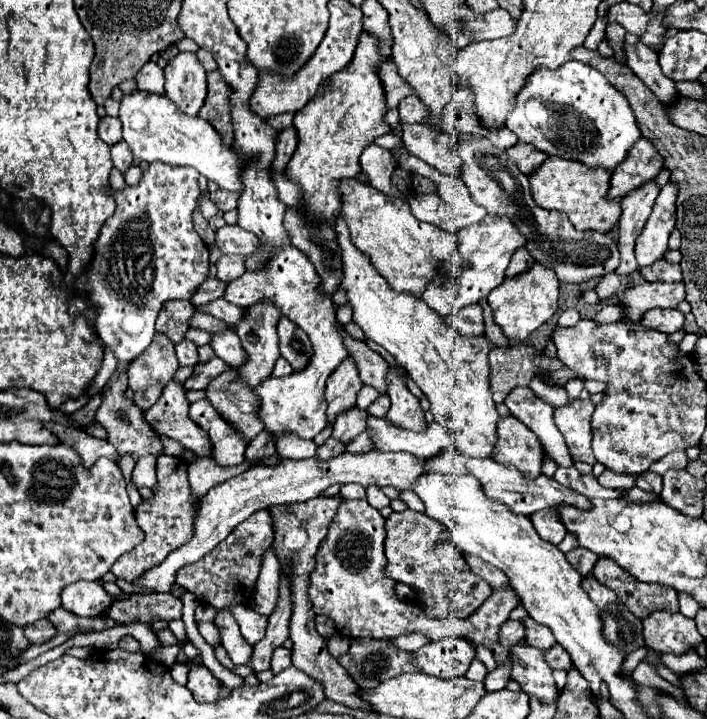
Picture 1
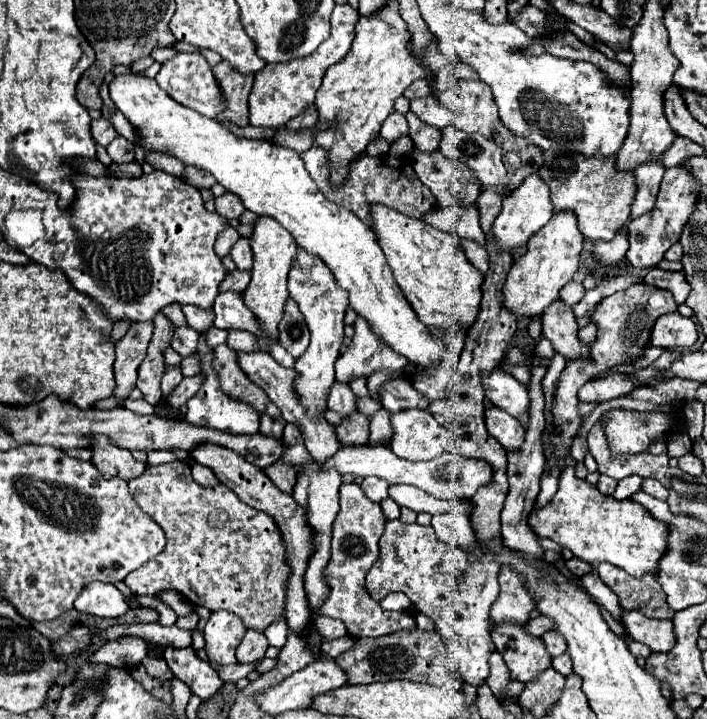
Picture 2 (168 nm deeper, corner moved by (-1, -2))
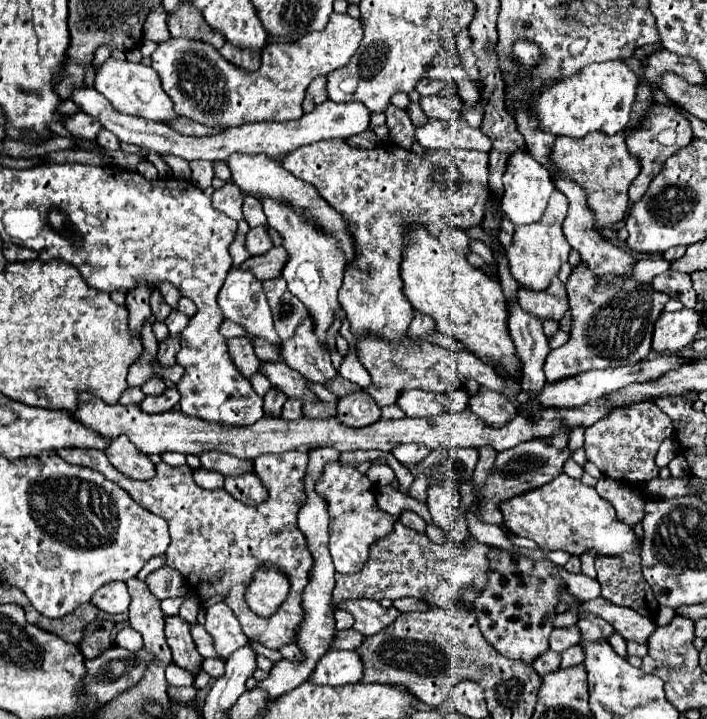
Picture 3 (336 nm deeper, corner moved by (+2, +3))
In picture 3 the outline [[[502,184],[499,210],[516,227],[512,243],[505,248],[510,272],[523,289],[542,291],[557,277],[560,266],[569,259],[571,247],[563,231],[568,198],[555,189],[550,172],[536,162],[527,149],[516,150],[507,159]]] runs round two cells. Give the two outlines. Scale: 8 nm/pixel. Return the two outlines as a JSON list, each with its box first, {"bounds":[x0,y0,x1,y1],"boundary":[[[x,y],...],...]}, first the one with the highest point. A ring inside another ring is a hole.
[{"bounds":[499,149,555,226],"boundary":[[[527,149],[516,150],[507,159],[502,184],[503,192],[499,199],[499,210],[515,226],[538,222],[555,189],[550,172],[544,166],[541,166],[539,162],[536,162]]]},{"bounds":[505,189,571,291],"boundary":[[[554,189],[546,209],[538,222],[515,226],[512,243],[505,248],[505,258],[517,284],[523,289],[542,291],[557,277],[560,266],[568,262],[571,247],[563,231],[563,222],[568,213],[568,198]]]}]

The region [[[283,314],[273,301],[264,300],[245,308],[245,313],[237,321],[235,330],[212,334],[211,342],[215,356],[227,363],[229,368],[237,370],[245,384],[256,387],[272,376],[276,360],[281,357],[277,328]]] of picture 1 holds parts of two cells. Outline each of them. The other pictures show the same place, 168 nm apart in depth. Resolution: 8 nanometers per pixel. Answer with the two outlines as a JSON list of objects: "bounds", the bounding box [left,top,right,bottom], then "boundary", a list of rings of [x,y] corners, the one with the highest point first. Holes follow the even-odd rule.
[{"bounds":[235,300,282,388],"boundary":[[[264,300],[245,308],[244,316],[237,321],[235,331],[248,354],[248,362],[244,363],[242,368],[237,369],[237,373],[240,374],[240,379],[245,384],[253,388],[272,376],[276,360],[281,357],[277,328],[282,316],[281,309],[273,304],[273,301]]]},{"bounds":[209,330,248,369],"boundary":[[[235,330],[212,334],[209,344],[215,356],[220,357],[221,361],[227,363],[231,369],[240,369],[248,362],[248,354]]]}]

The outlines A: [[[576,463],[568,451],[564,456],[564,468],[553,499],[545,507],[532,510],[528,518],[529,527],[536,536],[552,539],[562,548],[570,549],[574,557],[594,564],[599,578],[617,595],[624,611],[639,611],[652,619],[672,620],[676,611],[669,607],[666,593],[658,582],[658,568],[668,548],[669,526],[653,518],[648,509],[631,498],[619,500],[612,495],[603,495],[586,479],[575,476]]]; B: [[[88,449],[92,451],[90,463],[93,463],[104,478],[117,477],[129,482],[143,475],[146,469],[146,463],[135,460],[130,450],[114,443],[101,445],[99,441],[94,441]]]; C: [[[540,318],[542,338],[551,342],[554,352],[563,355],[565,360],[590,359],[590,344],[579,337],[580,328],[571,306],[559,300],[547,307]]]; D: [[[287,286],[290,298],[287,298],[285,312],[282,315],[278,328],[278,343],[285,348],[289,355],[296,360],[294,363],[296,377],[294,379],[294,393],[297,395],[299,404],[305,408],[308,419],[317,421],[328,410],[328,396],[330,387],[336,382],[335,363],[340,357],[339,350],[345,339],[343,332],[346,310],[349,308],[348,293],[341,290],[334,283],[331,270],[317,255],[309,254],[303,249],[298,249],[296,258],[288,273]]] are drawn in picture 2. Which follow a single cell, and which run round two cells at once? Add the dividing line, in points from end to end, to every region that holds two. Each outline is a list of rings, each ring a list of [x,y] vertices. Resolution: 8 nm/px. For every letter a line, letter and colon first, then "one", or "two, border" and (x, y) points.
A: two, border (595, 565), (605, 561), (618, 566), (633, 577), (640, 578), (648, 573), (657, 576)
B: one
C: one
D: two, border (289, 298), (297, 305), (309, 332), (308, 346), (296, 360)

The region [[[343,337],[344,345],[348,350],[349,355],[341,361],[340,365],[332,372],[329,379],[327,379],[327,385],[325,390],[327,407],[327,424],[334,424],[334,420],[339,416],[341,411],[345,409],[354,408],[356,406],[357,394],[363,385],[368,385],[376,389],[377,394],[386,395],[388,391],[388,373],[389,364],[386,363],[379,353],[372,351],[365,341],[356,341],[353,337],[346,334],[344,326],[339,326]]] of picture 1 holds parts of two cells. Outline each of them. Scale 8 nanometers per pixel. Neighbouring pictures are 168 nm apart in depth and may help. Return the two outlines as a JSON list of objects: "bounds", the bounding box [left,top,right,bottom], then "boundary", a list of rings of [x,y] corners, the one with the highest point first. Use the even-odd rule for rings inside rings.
[{"bounds":[339,326,389,395],"boundary":[[[339,326],[343,337],[344,345],[348,353],[356,361],[360,379],[363,385],[376,389],[377,394],[386,395],[388,391],[389,364],[386,363],[379,353],[372,351],[365,341],[356,341],[346,334],[344,326]]]},{"bounds":[325,354,362,424],"boundary":[[[349,354],[327,379],[325,390],[328,402],[327,424],[334,424],[341,411],[356,406],[357,394],[362,386],[356,361]]]}]

